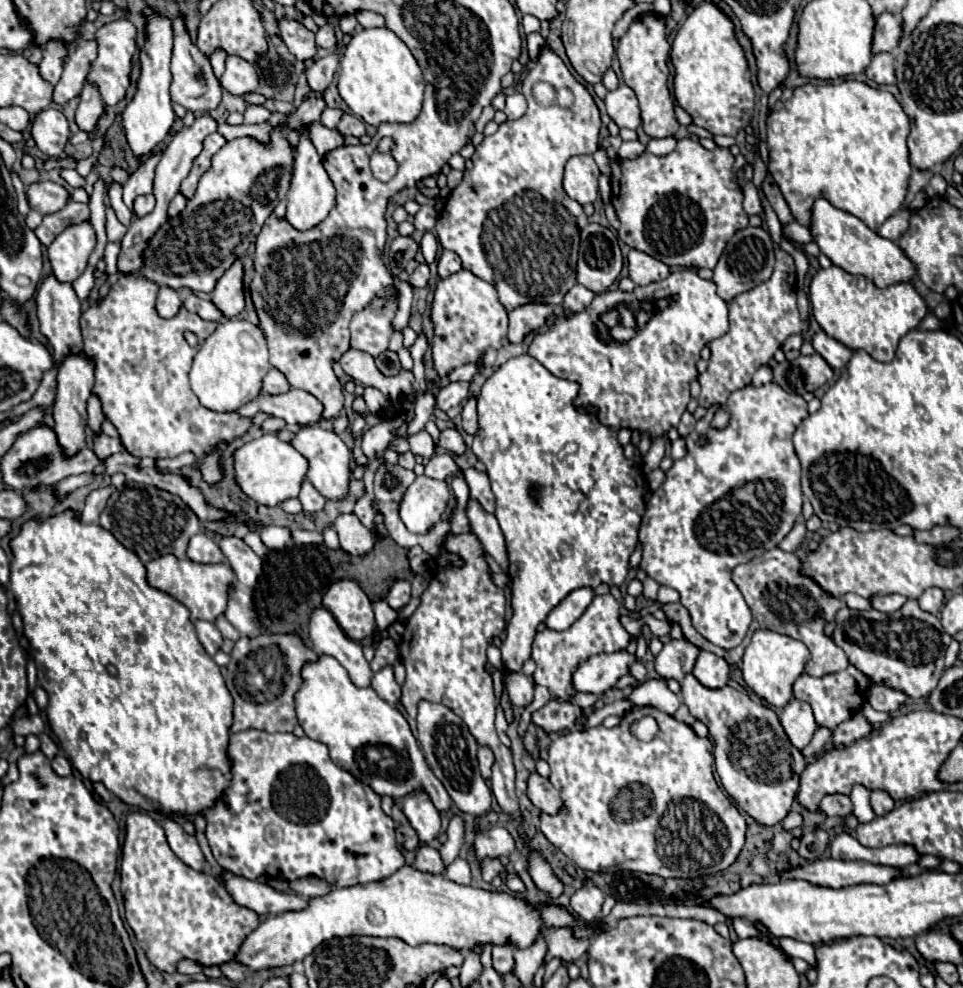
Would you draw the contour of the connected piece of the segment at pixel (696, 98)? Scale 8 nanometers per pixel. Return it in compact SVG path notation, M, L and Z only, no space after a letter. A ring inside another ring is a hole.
M703 2L687 16L671 44L671 62L675 66L675 100L691 114L693 124L711 134L735 136L751 122L755 92L747 74L747 60L735 40L733 24L717 6Z

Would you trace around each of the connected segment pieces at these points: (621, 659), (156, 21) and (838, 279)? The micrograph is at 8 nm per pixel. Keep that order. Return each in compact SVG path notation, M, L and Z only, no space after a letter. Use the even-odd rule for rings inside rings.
M625 650L613 654L597 654L581 662L573 672L573 688L575 692L591 692L603 694L613 684L627 674L629 664L637 658L627 654Z
M145 6L143 22L145 22L145 30L143 30L145 40L139 52L141 76L137 80L137 92L123 112L123 128L135 156L149 154L159 142L163 142L175 120L175 112L171 108L171 96L169 96L169 86L171 86L169 62L171 62L171 50L173 50L171 20L157 8Z
M839 266L819 270L809 286L809 302L819 326L835 340L851 350L865 350L879 362L891 362L899 340L915 330L927 316L925 298L909 282L897 282L885 290L867 280L865 290L859 288L859 278L847 274Z

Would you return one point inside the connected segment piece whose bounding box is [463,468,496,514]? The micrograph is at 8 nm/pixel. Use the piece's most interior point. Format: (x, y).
(478, 483)

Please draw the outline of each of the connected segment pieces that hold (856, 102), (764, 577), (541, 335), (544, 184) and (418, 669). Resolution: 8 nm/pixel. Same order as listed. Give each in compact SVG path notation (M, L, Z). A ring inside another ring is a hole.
M859 80L805 84L793 90L793 98L785 100L783 110L777 110L767 118L769 172L779 184L795 222L809 226L813 200L827 198L835 208L855 214L869 228L877 230L901 208L907 194L907 182L911 176L907 136L909 118L893 94Z
M773 548L767 554L761 554L749 562L741 564L741 594L753 612L753 622L751 622L749 632L743 638L743 642L733 650L721 650L719 646L707 642L699 632L695 632L691 616L683 604L665 604L663 612L667 614L667 618L671 622L681 624L681 630L691 644L725 658L729 664L737 664L741 660L743 650L747 648L751 634L755 630L767 628L767 630L773 630L779 634L787 634L795 640L801 640L807 646L807 650L811 652L811 660L807 662L805 670L809 674L819 676L819 674L829 674L835 670L845 670L849 666L847 654L843 652L843 648L837 646L831 638L827 638L823 634L823 626L835 618L837 610L843 606L843 600L823 594L823 590L819 590L819 586L815 586L815 582L811 582L811 578L803 578L803 574L799 574L799 558L795 554Z
M677 270L671 272L669 278L653 282L651 286L637 286L631 294L625 294L621 290L597 294L585 310L571 316L561 316L547 332L537 332L533 336L533 342L529 344L529 356L539 360L551 374L579 382L579 394L575 400L575 406L579 410L581 406L597 406L599 420L613 430L627 426L631 430L649 432L651 438L655 438L659 434L667 434L671 426L679 424L679 418L691 400L689 382L697 378L695 364L699 360L701 348L711 340L721 338L727 330L727 304L717 294L715 282L699 278L695 270ZM617 304L639 308L649 314L647 322L637 324L635 336L627 342L617 342L609 332L611 326L619 322Z
M543 48L543 50L541 50L541 54L539 54L535 66L529 70L527 78L523 80L523 96L525 96L527 102L529 102L529 108L527 108L525 116L521 116L519 120L513 120L513 122L509 122L509 120L503 122L503 124L499 126L499 130L497 130L493 136L483 138L483 142L475 148L475 154L473 154L473 158L471 158L471 160L473 160L473 170L465 170L465 172L463 172L461 184L459 184L459 186L451 192L451 196L445 200L445 206L443 206L443 210L441 210L439 218L437 218L437 226L435 226L441 246L447 248L447 250L457 252L459 258L461 258L461 262L463 262L463 268L467 268L467 270L471 270L475 276L479 276L479 278L491 282L491 284L497 288L497 292L499 292L501 304L503 304L507 310L511 310L511 306L521 306L523 302L561 304L561 302L563 302L563 296L567 294L567 290L571 290L571 286L577 284L577 280L575 280L575 274L577 274L577 272L575 272L575 270L577 270L579 228L577 228L575 216L573 216L573 214L569 212L569 208L567 208L569 198L567 198L567 194L563 192L563 186L561 186L561 180L563 180L563 166L565 166L565 162L567 162L571 156L575 156L575 154L595 154L597 148L599 148L597 136L599 136L599 128L601 128L599 108L597 108L593 96L589 94L589 90L587 90L581 82L575 80L575 76L569 72L569 68L565 66L565 62L563 62L551 48ZM537 82L553 84L555 102L553 102L551 106L541 106L541 104L535 102L535 98L533 98L533 86L535 86ZM497 228L501 228L501 246L499 246L499 242L497 242L495 236L493 236L493 232L495 232Z
M449 534L445 548L451 552L457 552L465 560L465 566L439 570L437 566L433 566L433 562L429 564L431 584L421 594L421 604L415 610L415 614L405 622L405 632L403 632L401 644L399 644L399 656L401 656L401 662L407 670L407 682L403 686L401 704L411 718L415 718L415 714L417 714L419 700L439 702L439 704L451 708L459 718L463 718L463 722L469 726L469 730L477 738L477 742L483 746L489 746L495 754L495 764L493 764L493 774L491 774L491 790L501 806L501 812L507 814L509 818L521 822L523 816L521 816L519 800L515 794L515 764L511 758L511 750L507 750L501 744L501 740L495 732L493 722L495 722L497 700L493 694L491 676L485 670L485 662L487 662L485 650L489 646L489 640L493 636L499 636L505 630L505 606L507 606L505 592L493 584L493 580L489 576L489 566L483 560L483 546L475 534L461 534L461 536Z

